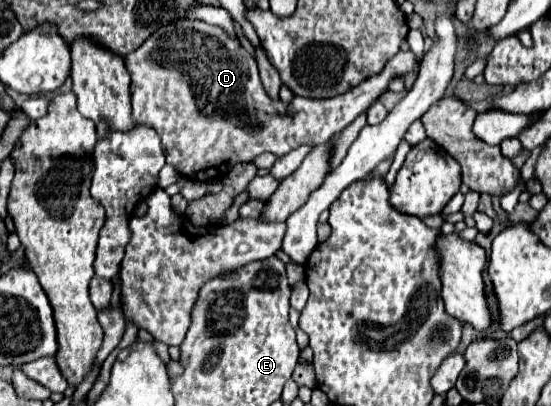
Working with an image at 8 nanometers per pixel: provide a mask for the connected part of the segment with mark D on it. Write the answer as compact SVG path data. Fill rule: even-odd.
M177 19L171 25L157 29L137 51L125 57L125 67L131 75L133 119L153 127L159 133L167 163L173 165L179 175L199 181L221 179L233 165L253 161L253 157L261 153L283 157L299 145L319 145L331 141L363 109L367 109L387 91L387 85L393 77L407 75L417 65L417 57L411 51L399 51L385 65L381 75L373 75L373 79L367 79L361 83L361 87L353 87L353 91L347 91L345 95L337 95L333 99L305 99L295 95L291 103L283 103L281 99L275 101L265 93L253 55L245 51L235 37L227 35L225 29L217 25Z

